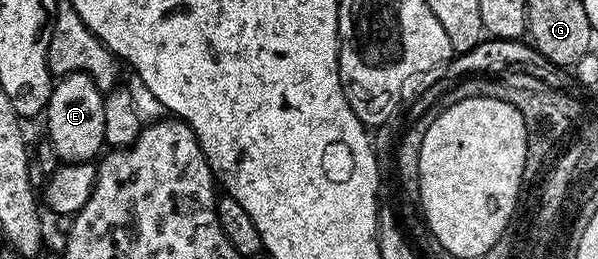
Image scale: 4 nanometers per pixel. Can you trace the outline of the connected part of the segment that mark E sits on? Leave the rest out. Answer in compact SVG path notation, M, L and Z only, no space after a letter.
M72 73L54 84L43 110L43 118L45 117L45 129L49 132L49 141L53 144L54 151L61 156L62 162L89 163L106 148L103 131L104 106L104 96L97 90L95 83L87 79L87 75Z

